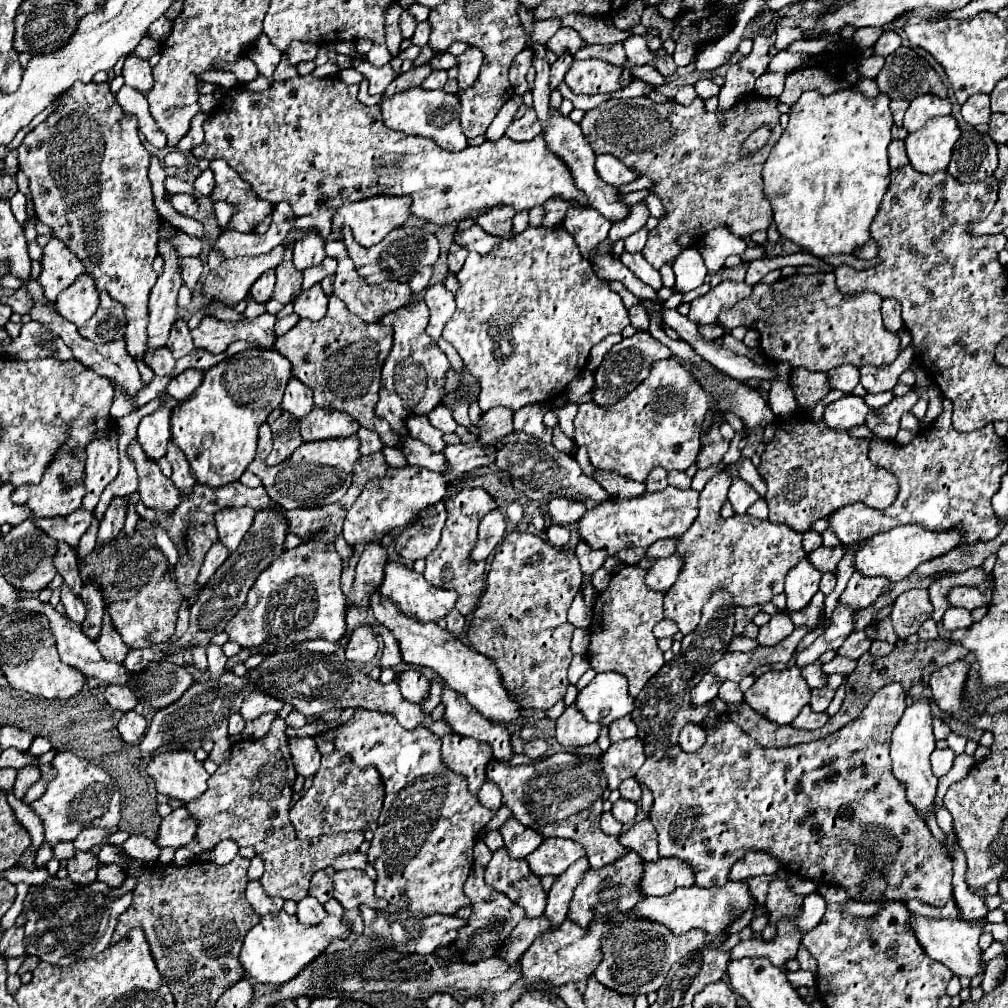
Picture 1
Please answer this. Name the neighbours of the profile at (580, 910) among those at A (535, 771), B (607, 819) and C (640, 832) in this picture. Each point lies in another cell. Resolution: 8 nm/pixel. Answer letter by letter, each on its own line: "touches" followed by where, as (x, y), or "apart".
A: touches (609, 863)
B: apart
C: touches (637, 853)

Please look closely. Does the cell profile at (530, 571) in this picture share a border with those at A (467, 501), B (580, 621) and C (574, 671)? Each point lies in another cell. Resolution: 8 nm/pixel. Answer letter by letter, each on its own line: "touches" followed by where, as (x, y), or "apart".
A: touches (482, 593)
B: touches (571, 604)
C: touches (567, 670)

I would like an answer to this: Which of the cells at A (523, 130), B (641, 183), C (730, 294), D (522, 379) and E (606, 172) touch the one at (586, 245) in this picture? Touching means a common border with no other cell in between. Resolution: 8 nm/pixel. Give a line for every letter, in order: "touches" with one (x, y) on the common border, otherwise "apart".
A: apart
B: apart
C: apart
D: touches (575, 242)
E: apart

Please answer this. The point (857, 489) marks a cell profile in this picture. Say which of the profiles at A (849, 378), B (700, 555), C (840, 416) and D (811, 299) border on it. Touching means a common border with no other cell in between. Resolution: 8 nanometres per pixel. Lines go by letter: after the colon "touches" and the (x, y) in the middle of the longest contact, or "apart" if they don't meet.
A: touches (829, 381)
B: touches (785, 525)
C: touches (831, 428)
D: touches (810, 369)

